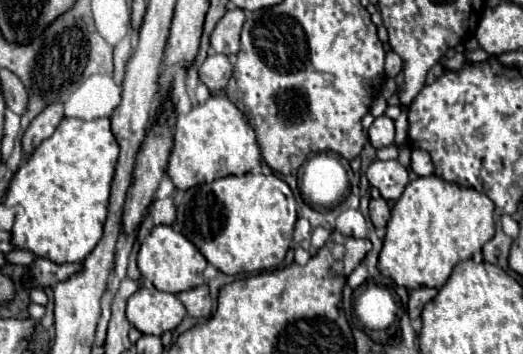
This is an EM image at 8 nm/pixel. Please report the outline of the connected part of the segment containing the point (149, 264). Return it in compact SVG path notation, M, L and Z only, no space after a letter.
M159 225L155 227L149 237L141 243L139 249L139 259L137 259L137 267L141 271L141 275L145 279L149 279L159 291L167 291L167 293L181 293L181 291L189 291L193 287L199 287L205 283L203 271L207 267L207 259L199 253L199 249L187 241L181 233L173 231L169 225Z

